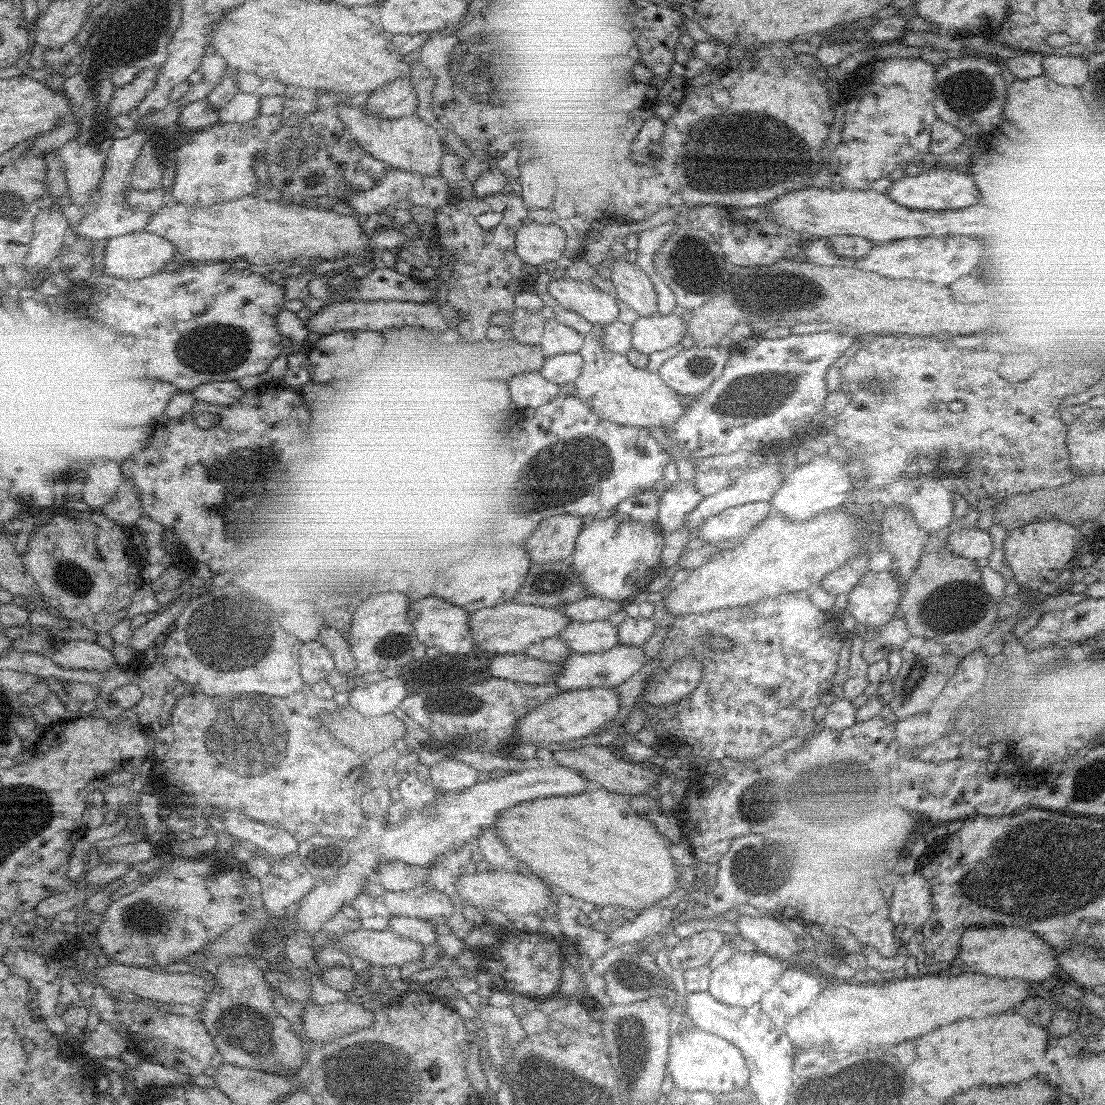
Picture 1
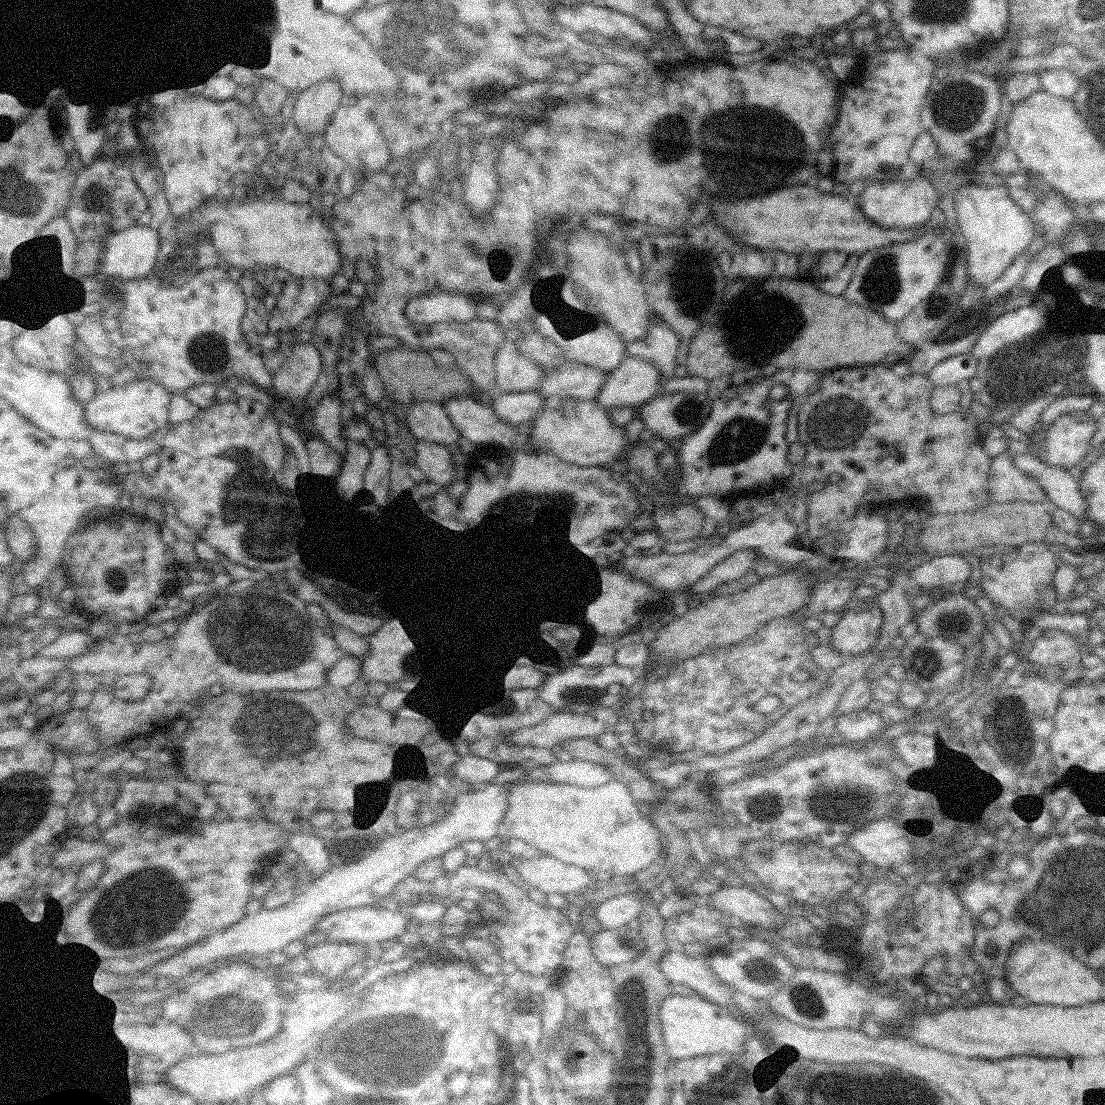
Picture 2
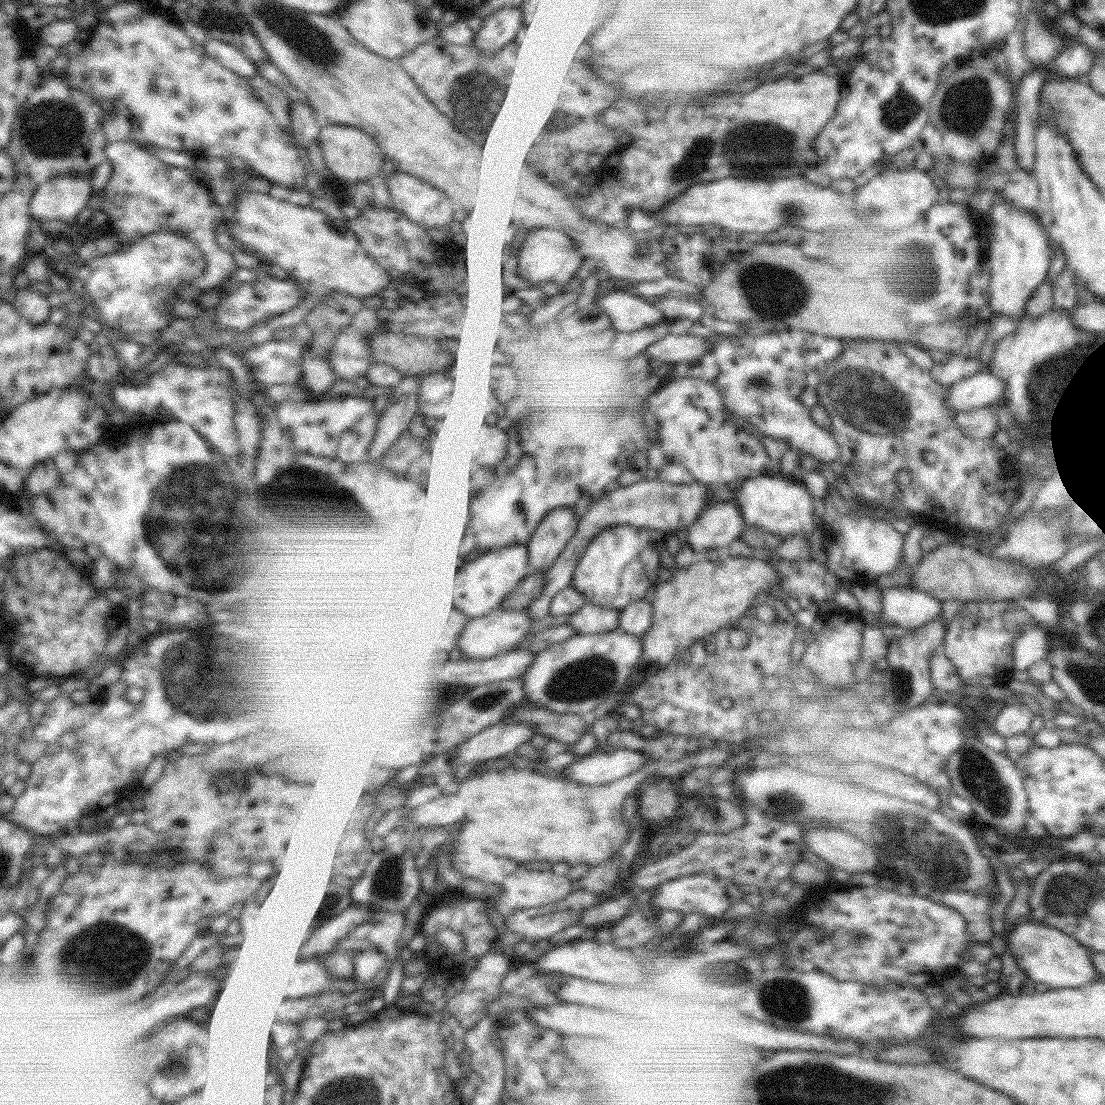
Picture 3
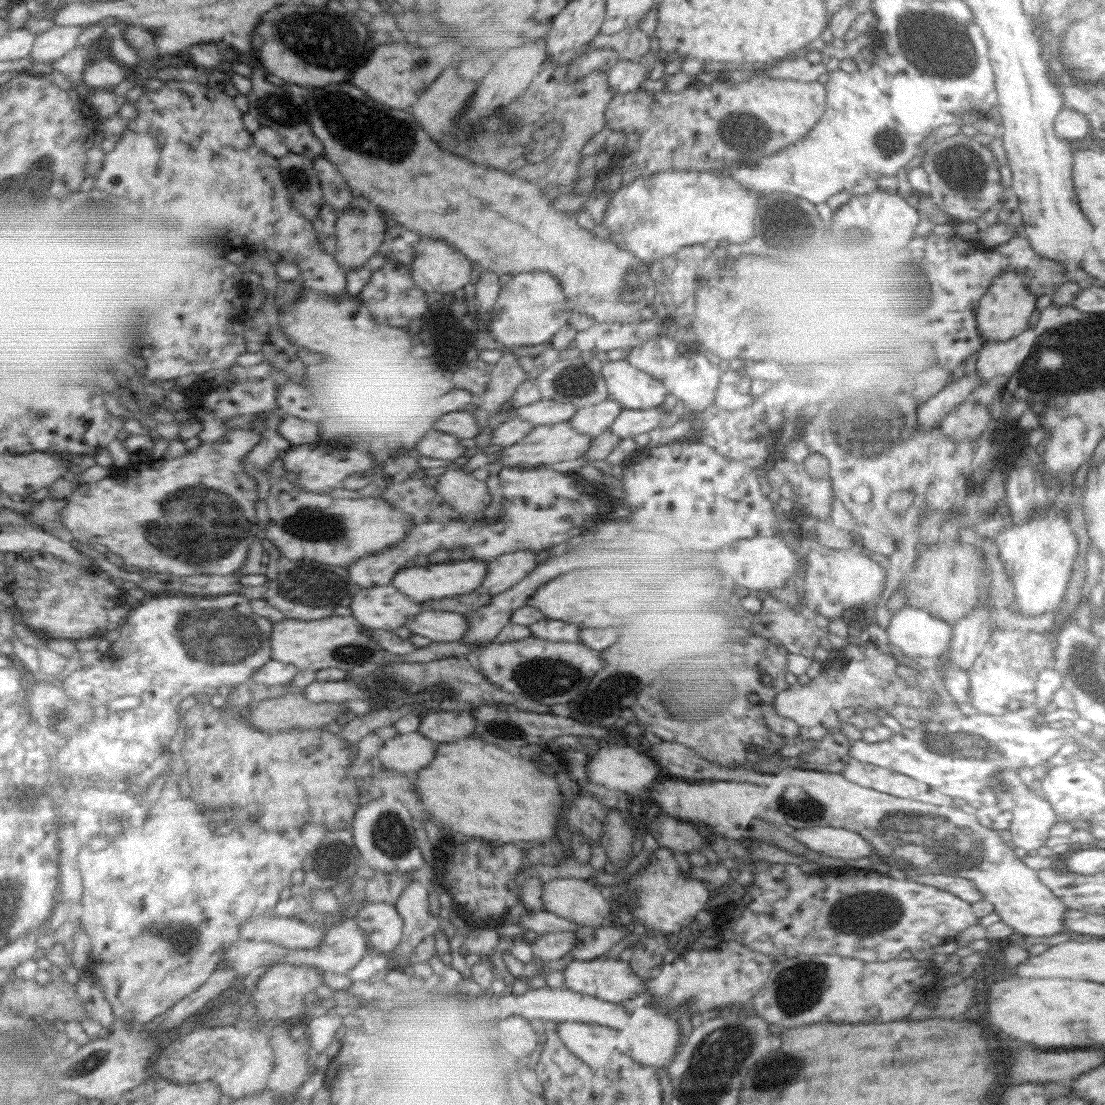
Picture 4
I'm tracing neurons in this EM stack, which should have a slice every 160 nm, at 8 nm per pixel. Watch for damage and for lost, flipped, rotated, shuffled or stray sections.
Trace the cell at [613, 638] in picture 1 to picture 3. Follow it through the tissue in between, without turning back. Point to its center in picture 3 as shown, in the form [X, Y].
[591, 618]

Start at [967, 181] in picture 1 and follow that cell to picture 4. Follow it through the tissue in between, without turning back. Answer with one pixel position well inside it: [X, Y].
[876, 226]

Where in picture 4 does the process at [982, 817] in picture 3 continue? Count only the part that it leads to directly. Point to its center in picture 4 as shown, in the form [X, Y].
[1033, 814]

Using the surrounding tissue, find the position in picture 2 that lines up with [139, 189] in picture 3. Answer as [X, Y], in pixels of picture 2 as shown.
[178, 251]

